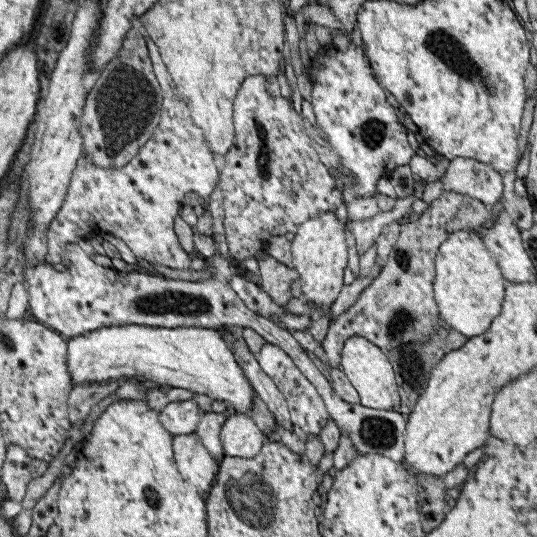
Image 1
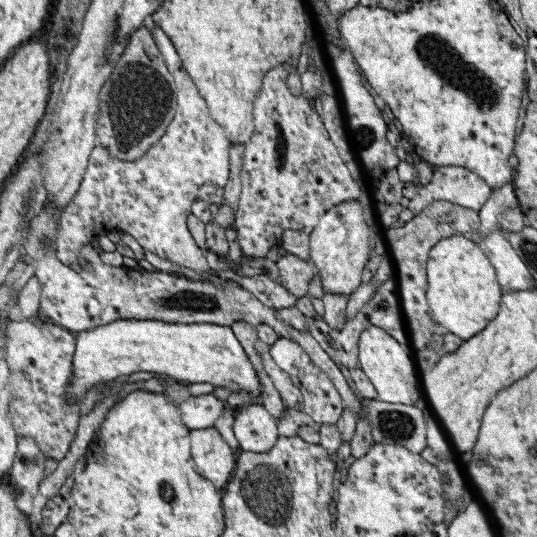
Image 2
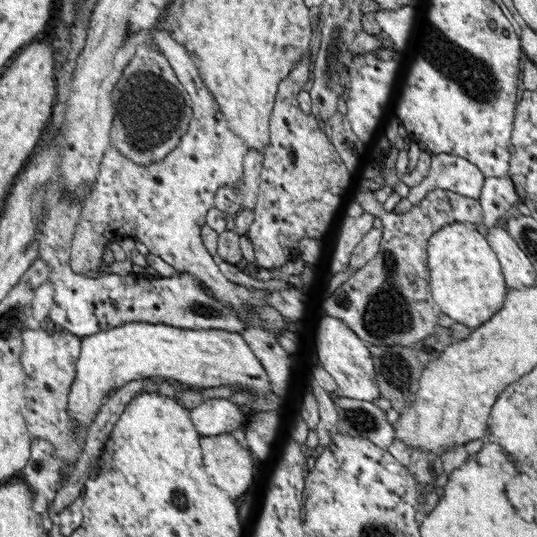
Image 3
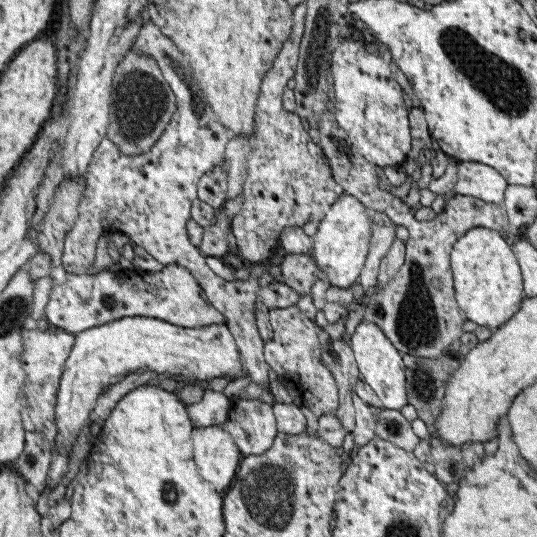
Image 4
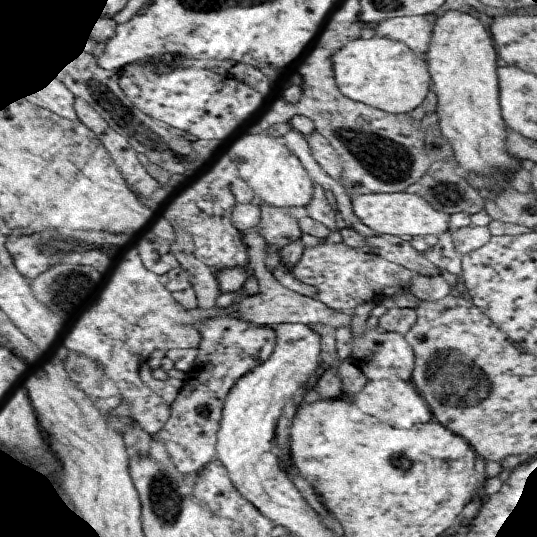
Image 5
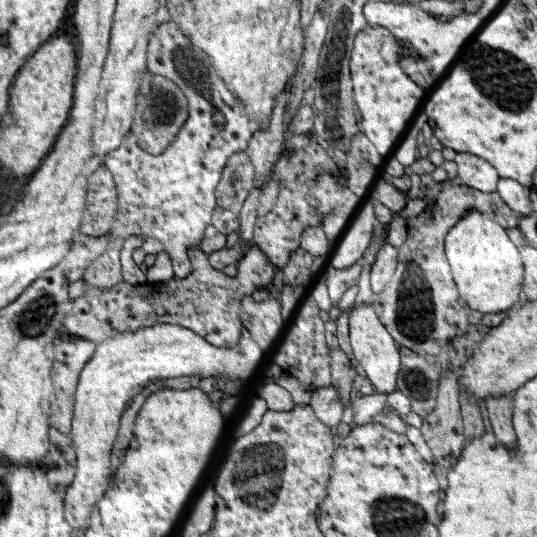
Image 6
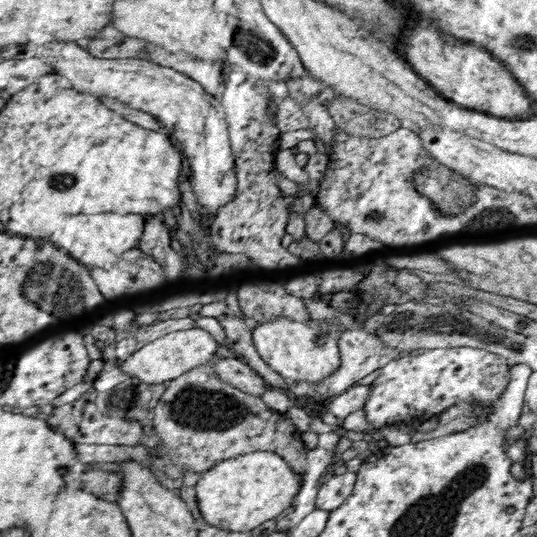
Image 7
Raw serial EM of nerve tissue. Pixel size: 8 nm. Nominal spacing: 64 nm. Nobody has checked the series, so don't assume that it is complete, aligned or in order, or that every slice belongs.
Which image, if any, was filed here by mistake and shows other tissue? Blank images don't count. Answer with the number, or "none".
none

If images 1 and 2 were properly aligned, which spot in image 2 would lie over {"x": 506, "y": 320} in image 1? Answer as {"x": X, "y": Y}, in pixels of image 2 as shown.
{"x": 496, "y": 324}

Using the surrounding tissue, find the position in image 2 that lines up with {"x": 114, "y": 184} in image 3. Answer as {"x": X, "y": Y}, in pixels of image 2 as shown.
{"x": 106, "y": 178}

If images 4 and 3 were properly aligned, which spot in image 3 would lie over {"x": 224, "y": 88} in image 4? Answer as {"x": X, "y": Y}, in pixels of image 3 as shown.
{"x": 247, "y": 95}

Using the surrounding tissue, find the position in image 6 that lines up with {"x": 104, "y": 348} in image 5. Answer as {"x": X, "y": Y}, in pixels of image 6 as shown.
{"x": 124, "y": 200}

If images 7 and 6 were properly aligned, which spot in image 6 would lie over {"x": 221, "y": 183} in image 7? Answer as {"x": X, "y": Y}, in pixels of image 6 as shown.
{"x": 187, "y": 341}

